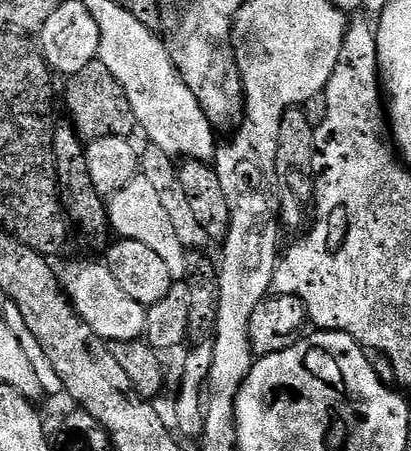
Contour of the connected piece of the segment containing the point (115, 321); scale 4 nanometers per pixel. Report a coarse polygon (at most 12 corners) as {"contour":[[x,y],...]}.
{"contour":[[105,263],[57,265],[60,288],[98,337],[144,336],[146,308]]}

